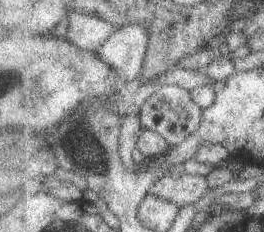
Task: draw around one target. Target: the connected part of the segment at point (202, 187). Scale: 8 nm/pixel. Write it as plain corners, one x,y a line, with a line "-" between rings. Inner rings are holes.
175,171
153,184
150,194
185,208
189,205
196,205
196,202
210,189
209,180
205,176

